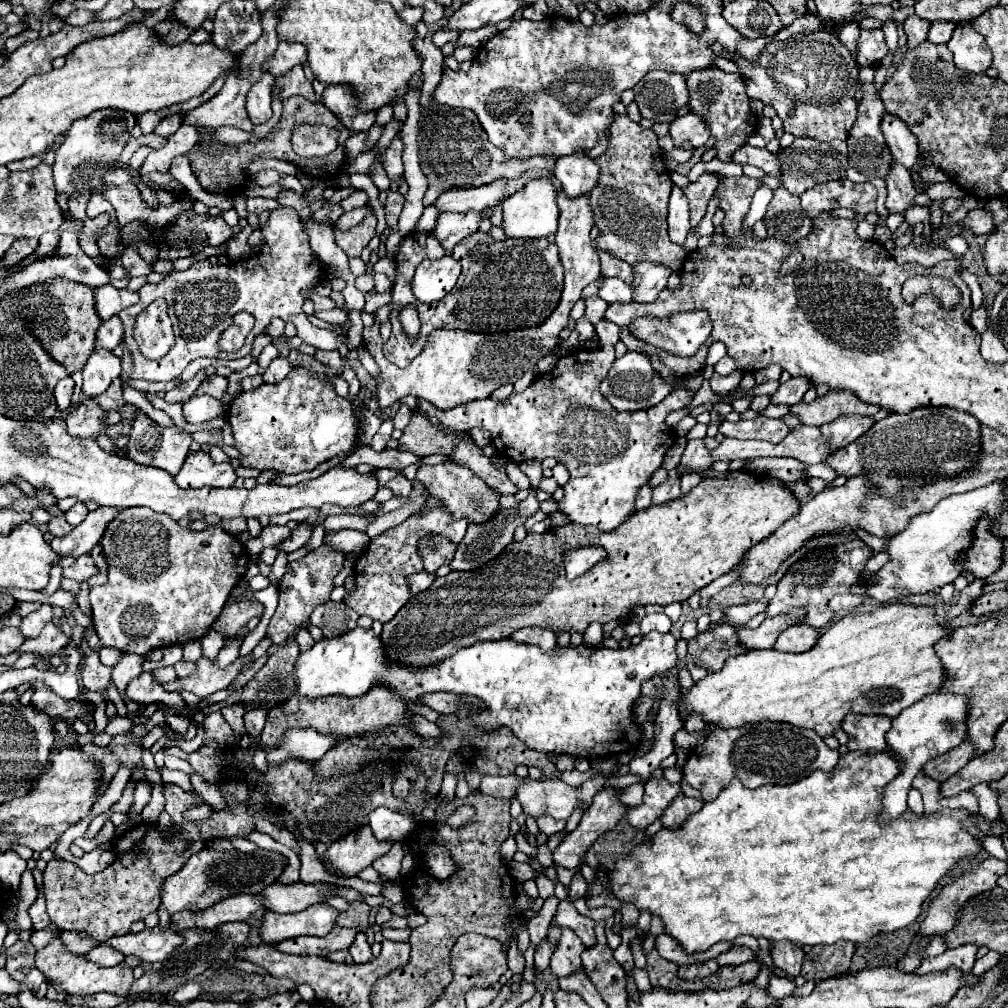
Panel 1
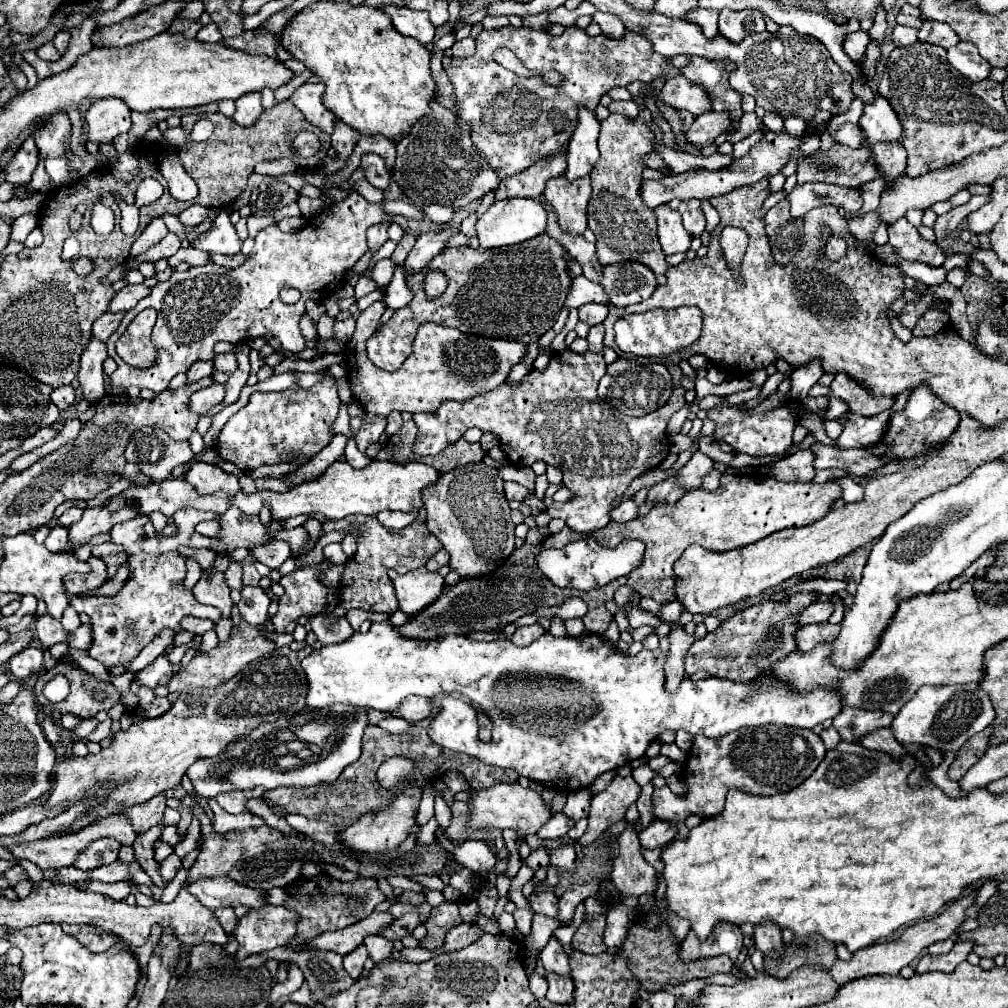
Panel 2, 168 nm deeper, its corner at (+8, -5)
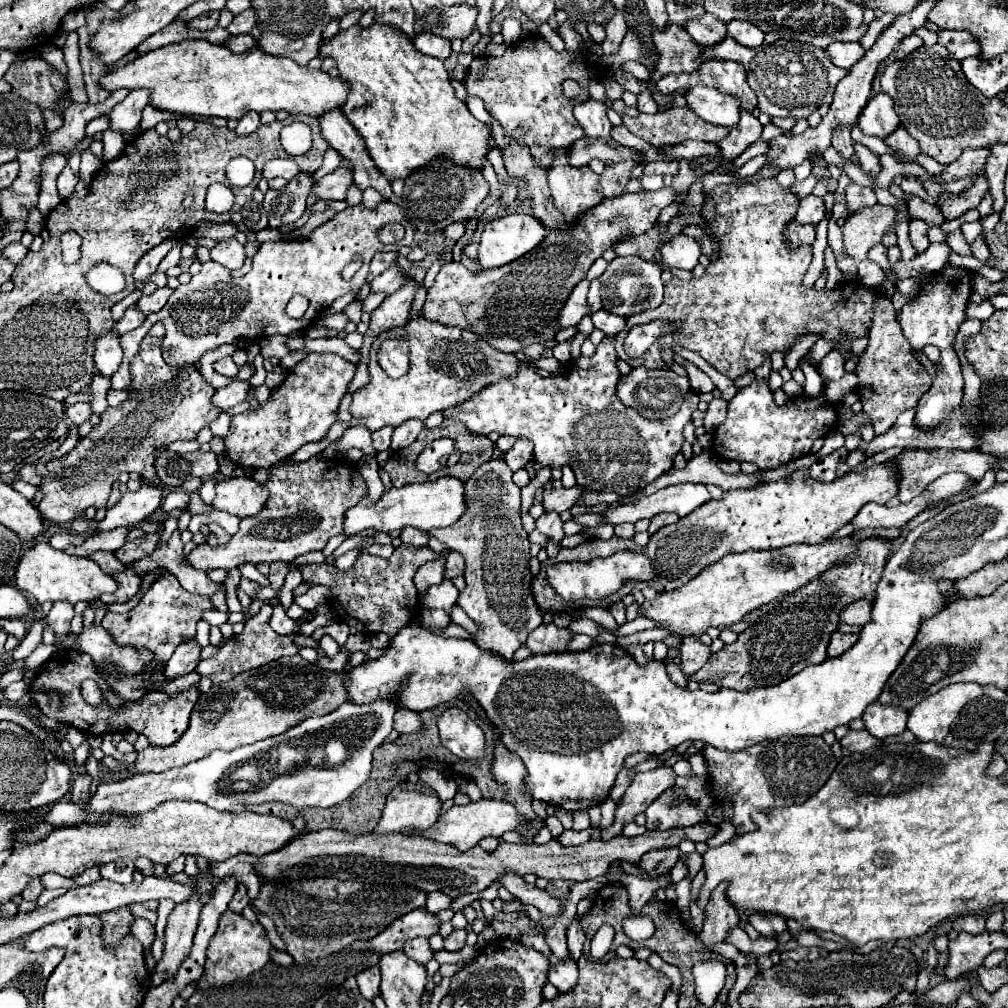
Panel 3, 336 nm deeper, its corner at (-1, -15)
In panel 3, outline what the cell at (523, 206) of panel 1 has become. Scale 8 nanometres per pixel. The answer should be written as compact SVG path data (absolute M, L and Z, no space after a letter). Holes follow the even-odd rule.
M521 213L505 215L505 217L495 219L495 221L491 221L491 223L485 225L485 229L481 233L481 241L479 241L477 261L481 263L483 269L503 267L503 265L507 265L507 263L523 257L533 247L537 247L543 241L545 235L547 235L547 229L539 223L539 219L535 219L531 215L521 215Z

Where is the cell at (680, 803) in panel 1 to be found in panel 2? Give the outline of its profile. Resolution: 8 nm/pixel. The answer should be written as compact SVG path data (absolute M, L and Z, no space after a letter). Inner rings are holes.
M654 819L640 835L640 845L648 847L648 849L656 849L656 847L664 847L668 841L672 841L678 835L678 827L672 821L666 819Z

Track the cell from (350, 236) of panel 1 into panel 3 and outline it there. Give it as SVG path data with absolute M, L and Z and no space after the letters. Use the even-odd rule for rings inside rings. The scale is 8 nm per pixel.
M381 201L377 209L367 209L365 205L347 207L331 221L319 225L307 239L279 239L261 243L265 247L259 247L253 257L251 271L241 279L231 277L229 269L221 267L219 263L201 263L201 271L191 277L191 283L179 285L161 311L147 315L141 327L121 335L121 347L125 355L121 367L111 375L113 389L129 391L129 363L138 353L139 343L143 341L145 333L155 323L165 325L161 351L163 359L173 367L199 365L205 351L223 343L233 343L237 337L265 339L275 333L289 335L293 331L307 329L317 313L325 311L337 297L345 293L357 293L363 287L369 263L377 251L399 251L403 247L403 243L383 245L377 239L377 229L385 223L405 223L405 245L413 243L415 227L405 219L403 209L393 201ZM355 253L363 255L363 267L351 281L343 281L341 271L347 263L351 263ZM287 293L305 295L309 299L309 309L301 319L287 317L285 305L291 299Z

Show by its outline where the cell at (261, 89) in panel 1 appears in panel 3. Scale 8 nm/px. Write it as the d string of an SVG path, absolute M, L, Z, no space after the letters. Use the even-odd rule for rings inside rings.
M249 111L247 115L243 115L243 117L239 119L239 125L237 125L235 133L237 133L237 135L249 135L249 133L253 133L259 125L261 125L261 123L259 123L259 113Z

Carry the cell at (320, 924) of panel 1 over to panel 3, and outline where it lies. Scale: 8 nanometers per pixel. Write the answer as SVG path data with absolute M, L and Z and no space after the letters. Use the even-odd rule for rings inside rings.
M227 909L221 915L219 929L217 929L217 933L213 935L213 939L209 943L205 973L197 981L197 987L205 991L205 989L211 989L211 987L229 985L237 979L245 979L247 975L259 971L271 959L269 951L271 951L271 943L265 935L265 929L261 927L261 923L251 923L243 915L233 913L231 909Z

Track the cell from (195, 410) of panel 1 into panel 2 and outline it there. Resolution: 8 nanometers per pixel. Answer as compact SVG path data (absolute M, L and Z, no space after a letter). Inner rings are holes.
M214 383L212 387L206 387L206 389L200 389L200 391L192 393L188 407L196 415L206 415L212 407L216 407L224 401L224 393L226 393L224 385Z

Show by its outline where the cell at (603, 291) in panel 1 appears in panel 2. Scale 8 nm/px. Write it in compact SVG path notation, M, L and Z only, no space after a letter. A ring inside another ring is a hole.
M578 275L572 281L572 289L566 297L566 307L580 307L586 303L604 303L606 305L608 295L598 283L592 283L584 275Z

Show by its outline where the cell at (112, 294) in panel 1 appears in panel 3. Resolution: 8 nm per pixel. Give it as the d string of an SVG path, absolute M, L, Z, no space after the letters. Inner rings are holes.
M171 287L155 289L155 293L151 293L151 295L143 295L143 297L137 301L137 307L139 307L139 311L143 311L145 315L149 315L149 313L157 313L157 311L167 303L167 299L171 297L171 293L173 293Z

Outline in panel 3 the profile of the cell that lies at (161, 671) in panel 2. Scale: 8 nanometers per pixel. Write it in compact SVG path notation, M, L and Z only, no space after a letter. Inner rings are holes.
M189 639L185 643L181 643L177 647L177 651L173 653L173 657L167 661L165 665L165 673L169 679L181 677L189 671L193 671L197 667L197 663L201 661L201 645L195 639Z

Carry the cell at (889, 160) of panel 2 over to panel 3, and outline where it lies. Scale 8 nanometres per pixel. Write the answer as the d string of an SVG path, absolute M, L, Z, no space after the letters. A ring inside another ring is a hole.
M899 125L893 133L889 133L885 137L885 143L893 149L897 149L901 155L905 155L909 161L915 159L915 155L919 153L919 143L905 131L903 125Z

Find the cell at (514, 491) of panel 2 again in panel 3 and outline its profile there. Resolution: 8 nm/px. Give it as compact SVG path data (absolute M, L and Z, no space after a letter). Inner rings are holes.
M571 487L571 489L553 489L553 491L545 491L543 497L543 507L545 511L569 511L573 505L577 505L581 501L581 495L585 493L585 487Z

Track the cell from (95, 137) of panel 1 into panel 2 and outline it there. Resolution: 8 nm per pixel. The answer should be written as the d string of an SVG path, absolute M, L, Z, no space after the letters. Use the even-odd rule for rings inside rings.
M96 101L84 117L86 141L108 143L130 129L130 109L122 101Z

